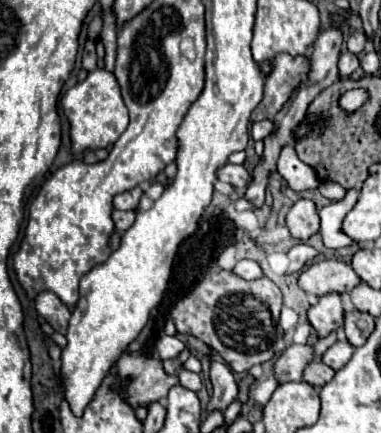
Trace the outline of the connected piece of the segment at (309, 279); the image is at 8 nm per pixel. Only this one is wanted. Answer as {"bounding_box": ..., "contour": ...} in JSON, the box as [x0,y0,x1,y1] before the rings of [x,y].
{"bounding_box":[298,260,360,296],"contour":[[[340,260],[314,262],[308,268],[304,268],[298,278],[298,286],[306,294],[314,294],[314,296],[324,296],[330,292],[344,294],[358,284],[360,278],[352,270],[352,266]]]}

